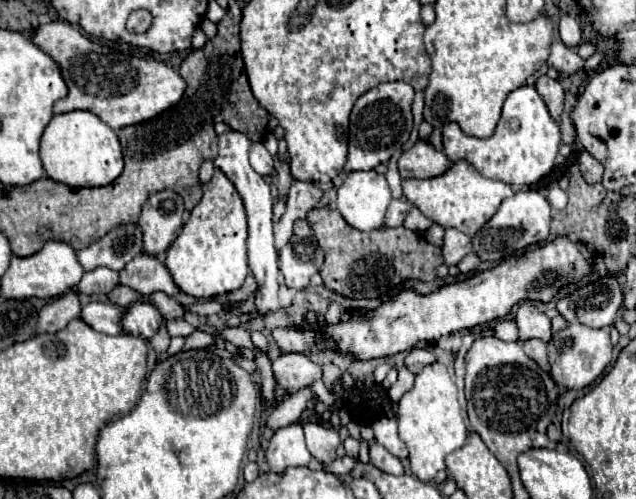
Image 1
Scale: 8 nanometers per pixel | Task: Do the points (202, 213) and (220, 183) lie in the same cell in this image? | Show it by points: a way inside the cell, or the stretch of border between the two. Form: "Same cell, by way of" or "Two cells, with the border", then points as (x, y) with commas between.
Same cell, by way of (206, 202)

